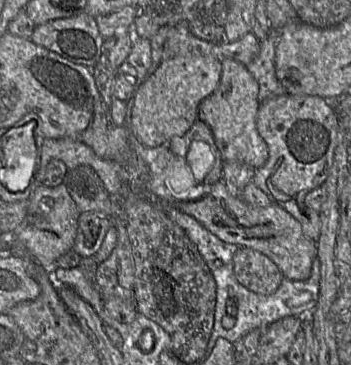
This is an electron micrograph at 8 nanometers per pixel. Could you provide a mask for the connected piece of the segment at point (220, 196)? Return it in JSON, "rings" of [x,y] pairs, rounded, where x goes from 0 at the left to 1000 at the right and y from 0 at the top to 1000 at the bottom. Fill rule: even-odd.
{"rings":[[[630,493],[610,501],[570,545],[487,562],[553,595],[632,660],[758,699],[792,729],[812,762],[866,770],[883,759],[903,666],[880,658],[866,644],[858,614],[795,562],[772,556],[755,570],[721,567],[689,542],[655,534]]]}

